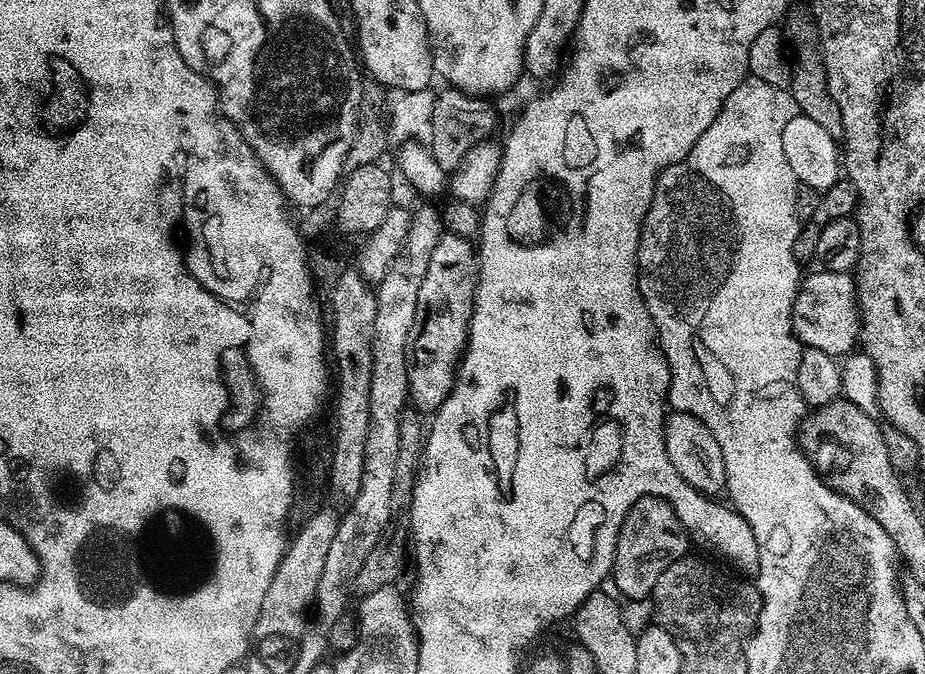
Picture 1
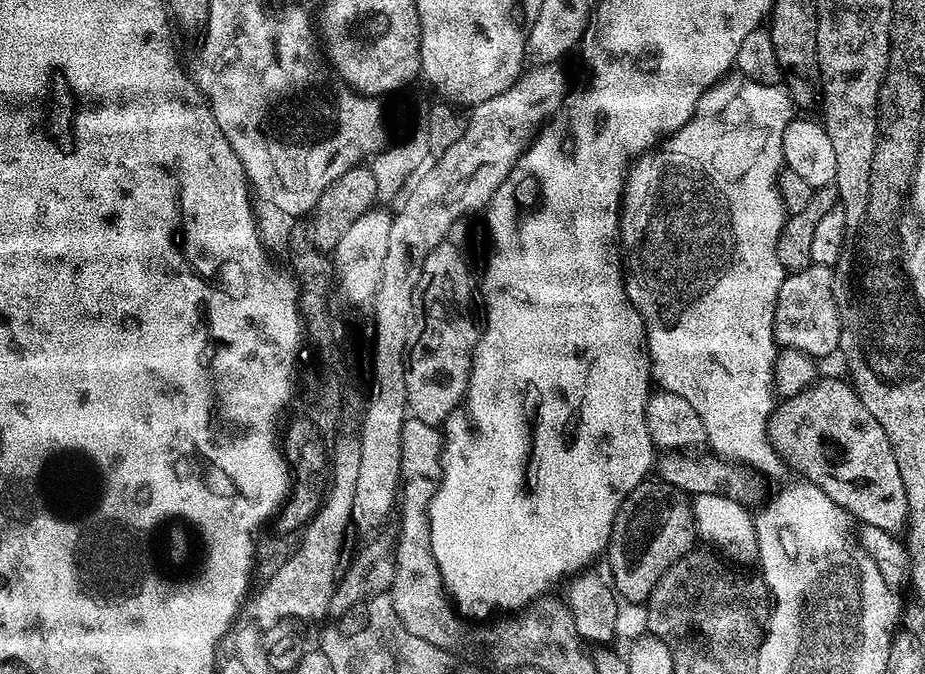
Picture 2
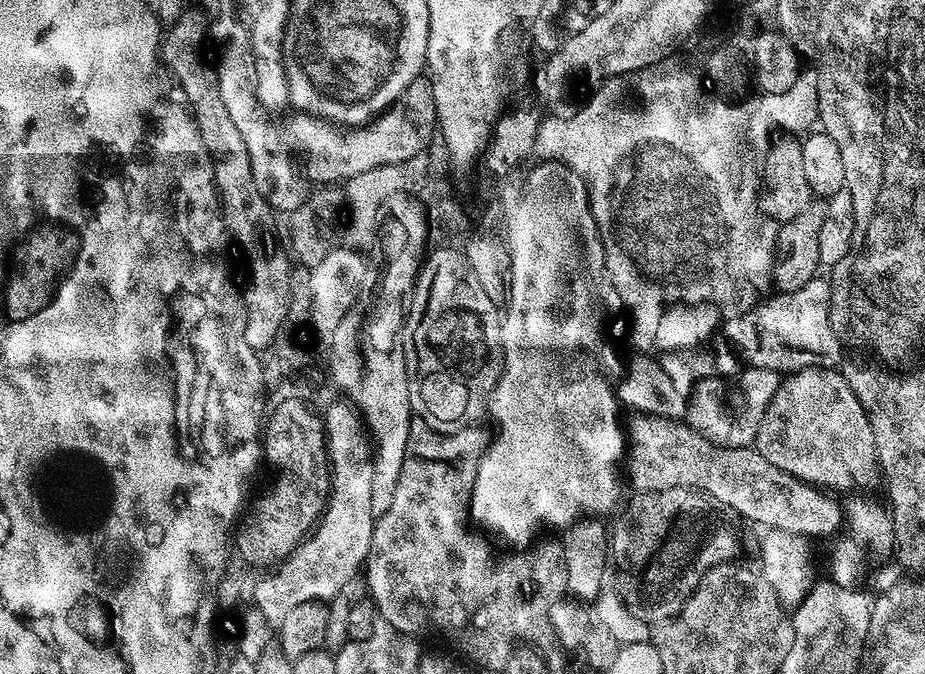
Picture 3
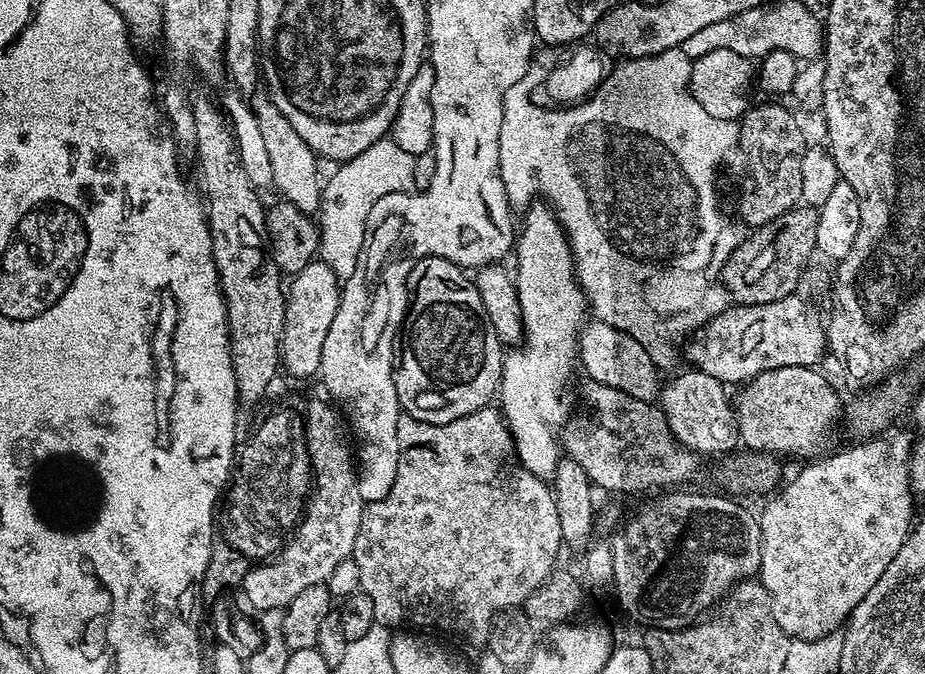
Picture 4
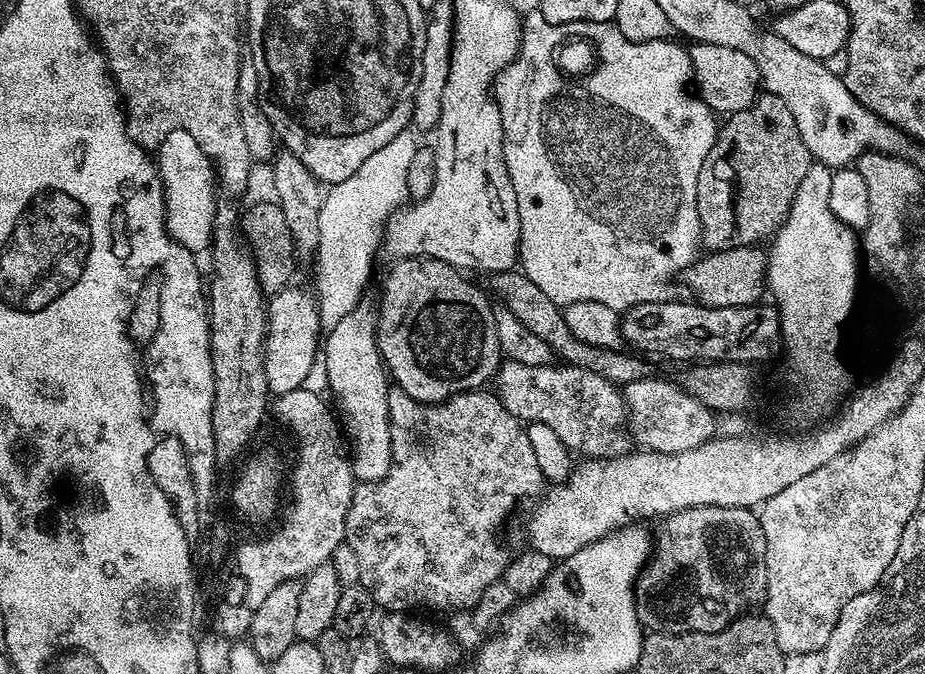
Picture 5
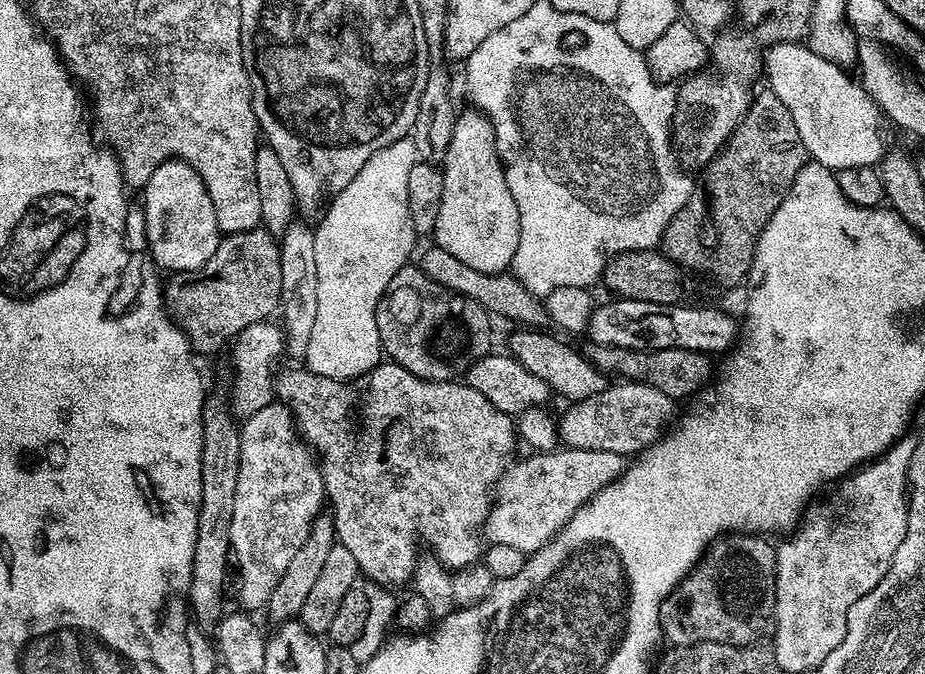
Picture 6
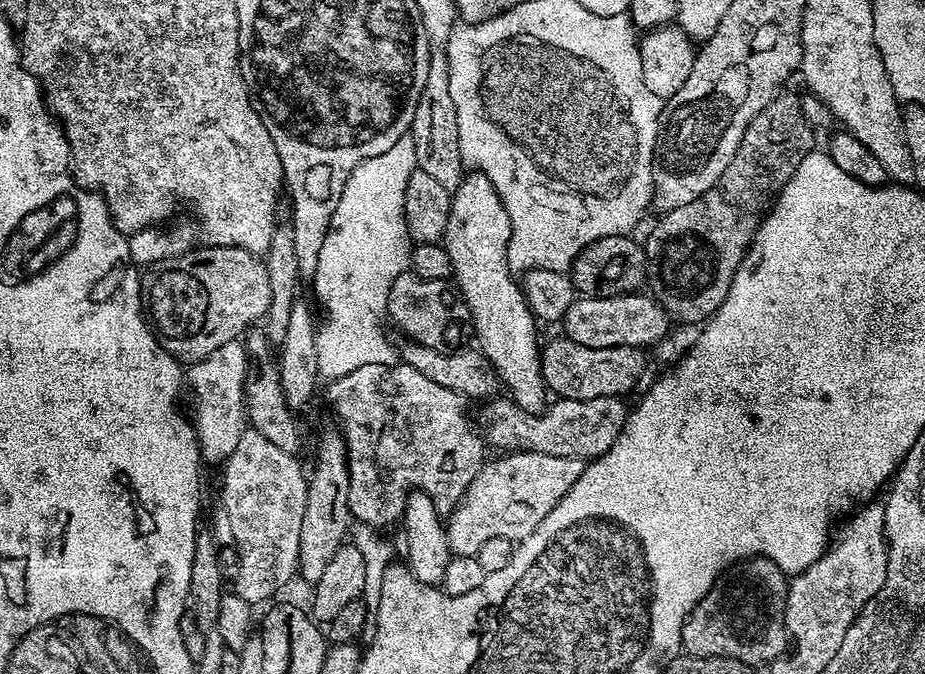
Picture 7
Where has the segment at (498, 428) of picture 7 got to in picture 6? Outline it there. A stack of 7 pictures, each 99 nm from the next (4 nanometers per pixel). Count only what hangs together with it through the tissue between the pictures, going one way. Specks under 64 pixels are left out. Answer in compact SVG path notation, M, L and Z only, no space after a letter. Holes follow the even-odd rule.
M612 382L598 394L569 403L567 407L564 417L561 415L558 420L558 440L563 447L606 450L625 458L635 457L656 443L673 423L674 402L649 384Z

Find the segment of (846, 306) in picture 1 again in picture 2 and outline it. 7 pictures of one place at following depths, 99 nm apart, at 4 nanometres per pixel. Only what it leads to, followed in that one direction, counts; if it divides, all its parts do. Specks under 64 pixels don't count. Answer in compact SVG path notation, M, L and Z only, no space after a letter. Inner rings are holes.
M826 264L808 267L785 275L776 299L774 339L780 348L797 348L813 358L828 356L840 347L840 314L836 310L834 272Z

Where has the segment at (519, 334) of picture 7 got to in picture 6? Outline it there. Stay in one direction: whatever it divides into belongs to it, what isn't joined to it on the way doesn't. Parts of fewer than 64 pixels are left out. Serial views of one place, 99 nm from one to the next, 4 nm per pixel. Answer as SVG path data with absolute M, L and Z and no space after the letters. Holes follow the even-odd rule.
M479 110L461 111L442 161L444 185L434 231L435 247L450 250L454 258L486 274L507 272L520 241L518 202L506 186L504 166L496 149L492 124Z

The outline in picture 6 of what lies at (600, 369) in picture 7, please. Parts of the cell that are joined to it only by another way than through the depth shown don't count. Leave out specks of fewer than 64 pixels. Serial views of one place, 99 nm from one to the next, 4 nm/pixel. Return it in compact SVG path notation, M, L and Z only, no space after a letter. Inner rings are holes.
M516 330L508 340L507 351L518 362L522 362L522 366L526 366L530 374L546 381L553 393L558 392L565 396L565 401L585 400L608 387L609 377L599 368L595 368L581 349L579 352L578 349L571 348L570 345L563 344L552 336L547 336L548 334L544 330Z

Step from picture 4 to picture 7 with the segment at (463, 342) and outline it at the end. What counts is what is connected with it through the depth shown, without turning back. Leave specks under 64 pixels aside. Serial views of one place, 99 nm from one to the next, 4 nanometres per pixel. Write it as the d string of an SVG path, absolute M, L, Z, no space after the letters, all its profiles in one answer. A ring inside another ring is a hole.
M411 270L403 272L394 286L390 286L386 316L408 335L405 337L411 343L441 350L455 349L463 341L460 339L464 336L464 328L466 332L469 319L468 307L449 281L418 278Z

